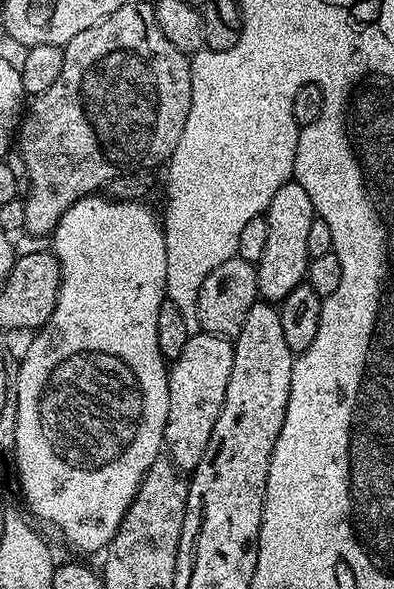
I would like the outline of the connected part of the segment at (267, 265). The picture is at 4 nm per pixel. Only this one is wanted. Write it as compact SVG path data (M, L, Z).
M290 181L282 185L275 197L271 197L271 205L264 216L267 221L267 249L263 249L263 257L255 265L257 294L262 300L277 305L287 297L287 293L291 293L291 289L306 282L310 261L307 236L315 212L311 205L311 197L307 197L303 185Z

